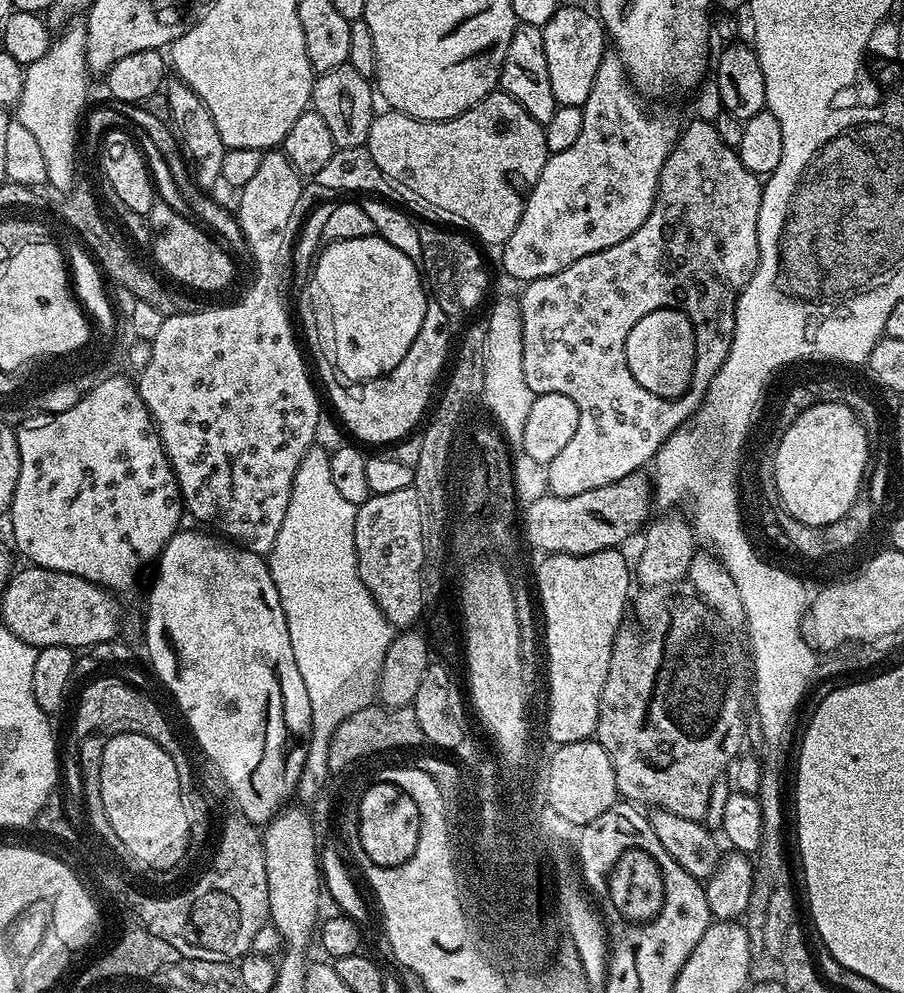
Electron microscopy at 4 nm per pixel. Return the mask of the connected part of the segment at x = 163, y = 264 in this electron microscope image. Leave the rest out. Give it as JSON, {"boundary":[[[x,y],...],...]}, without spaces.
{"boundary":[[[158,202],[146,217],[150,229],[150,249],[152,248],[152,256],[157,264],[155,267],[169,281],[177,280],[188,288],[197,288],[200,292],[222,291],[236,272],[231,258],[228,257],[229,249],[219,239],[209,235],[195,219],[189,218],[177,208]]]}

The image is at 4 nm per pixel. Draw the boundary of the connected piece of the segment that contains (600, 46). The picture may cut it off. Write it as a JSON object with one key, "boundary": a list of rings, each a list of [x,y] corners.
{"boundary":[[[557,7],[556,13],[542,26],[546,42],[546,67],[550,70],[550,90],[554,90],[554,98],[559,106],[584,107],[586,98],[590,98],[590,86],[594,86],[594,74],[598,74],[598,66],[606,55],[604,25],[600,23],[599,15],[591,11],[588,13],[586,8]]]}

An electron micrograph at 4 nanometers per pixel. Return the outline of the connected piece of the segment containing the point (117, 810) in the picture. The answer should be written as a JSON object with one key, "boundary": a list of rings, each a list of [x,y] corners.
{"boundary":[[[119,732],[103,741],[101,756],[101,798],[105,807],[106,818],[115,834],[120,839],[119,847],[125,852],[141,856],[148,860],[149,869],[157,868],[160,872],[179,869],[189,855],[190,848],[184,844],[184,812],[180,812],[180,800],[176,800],[176,777],[178,770],[174,766],[174,758],[158,746],[150,738],[133,732]]]}

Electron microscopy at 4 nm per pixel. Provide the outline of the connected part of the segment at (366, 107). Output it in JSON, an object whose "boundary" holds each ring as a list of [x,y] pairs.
{"boundary":[[[346,63],[319,73],[313,79],[310,108],[326,122],[330,138],[334,138],[337,148],[362,148],[367,145],[374,115],[372,96],[374,100],[374,88],[369,77],[358,74],[354,66]]]}

